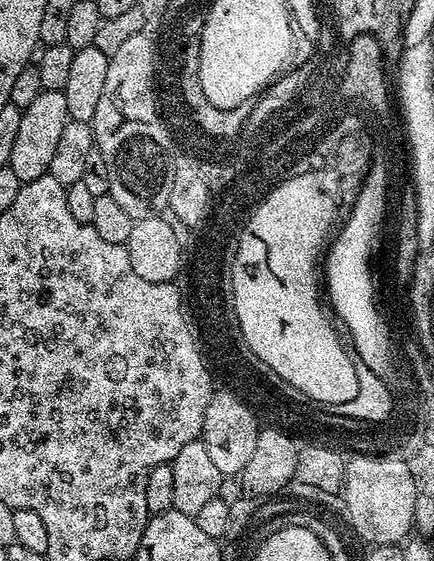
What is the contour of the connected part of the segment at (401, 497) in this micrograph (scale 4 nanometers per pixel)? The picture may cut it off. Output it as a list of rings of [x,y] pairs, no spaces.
[[[357,454],[345,463],[343,511],[348,511],[352,528],[369,545],[400,544],[413,531],[414,500],[412,480],[408,480],[406,466],[386,455]]]

